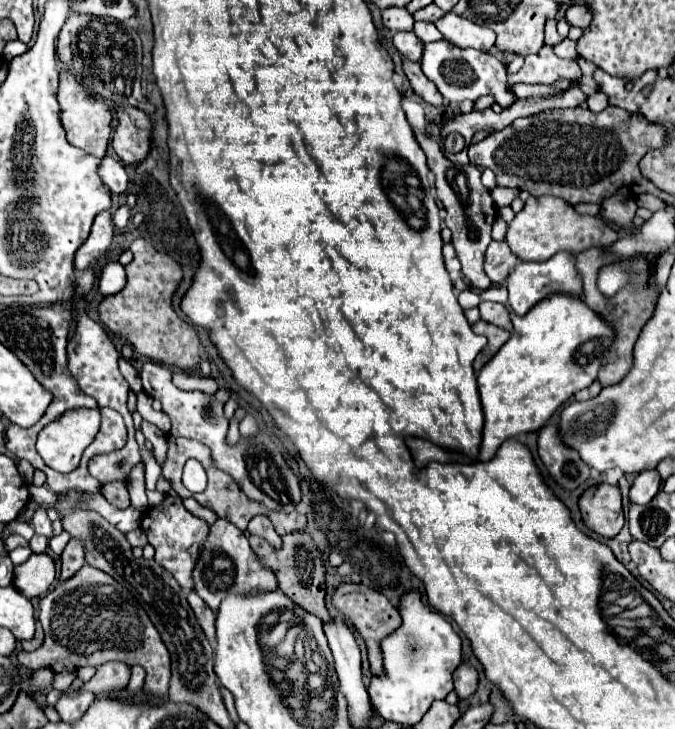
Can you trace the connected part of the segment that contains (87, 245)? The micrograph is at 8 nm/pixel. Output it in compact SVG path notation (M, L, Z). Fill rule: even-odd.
M106 210L96 216L94 228L92 228L88 240L74 254L74 270L78 270L78 272L86 270L96 258L100 258L108 250L112 238L114 238L114 224L112 224L110 212Z

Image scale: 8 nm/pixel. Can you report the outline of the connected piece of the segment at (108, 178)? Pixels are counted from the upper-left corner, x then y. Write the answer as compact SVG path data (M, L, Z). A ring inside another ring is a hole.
M104 156L100 164L100 176L114 194L124 194L128 190L128 174L118 160Z

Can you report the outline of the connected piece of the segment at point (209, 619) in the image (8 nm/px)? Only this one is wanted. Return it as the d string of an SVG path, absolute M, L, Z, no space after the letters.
M194 590L188 594L188 604L190 604L190 608L194 610L200 626L204 628L206 638L208 638L210 642L214 642L214 618L216 618L216 614L206 606L206 602L204 602Z

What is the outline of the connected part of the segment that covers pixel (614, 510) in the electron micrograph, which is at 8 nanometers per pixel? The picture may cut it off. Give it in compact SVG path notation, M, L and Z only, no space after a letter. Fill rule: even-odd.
M600 484L588 488L580 498L580 512L586 528L604 538L614 538L624 526L618 486Z

